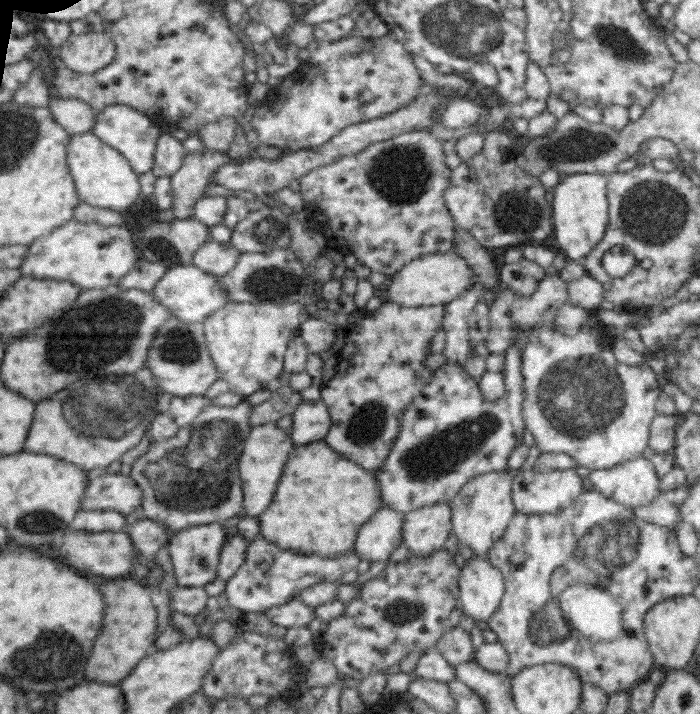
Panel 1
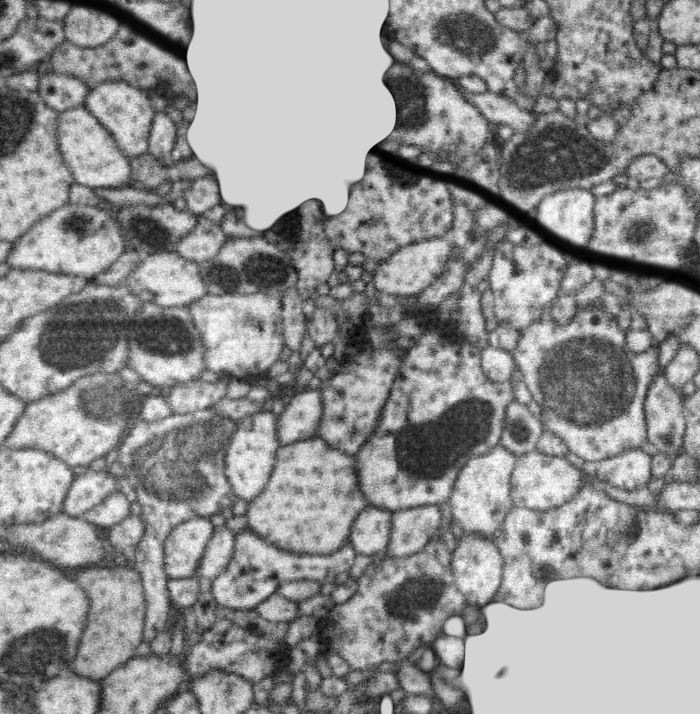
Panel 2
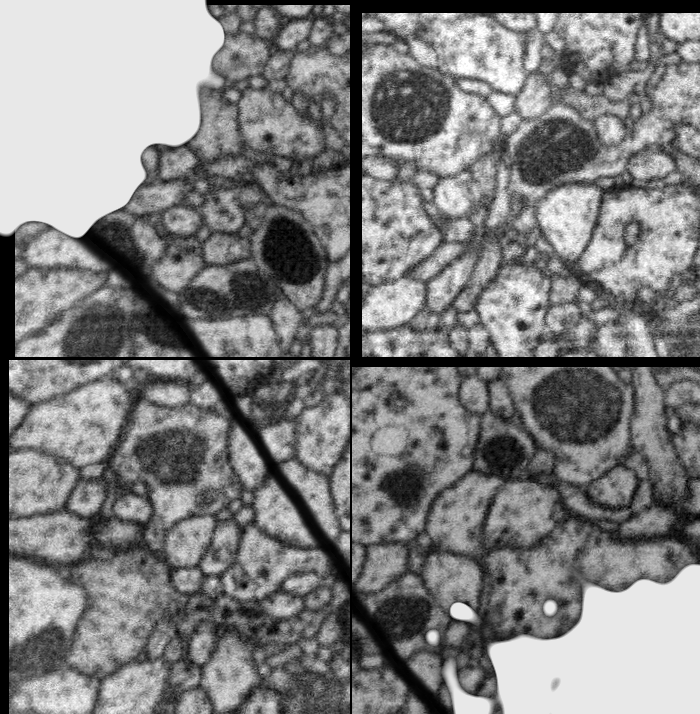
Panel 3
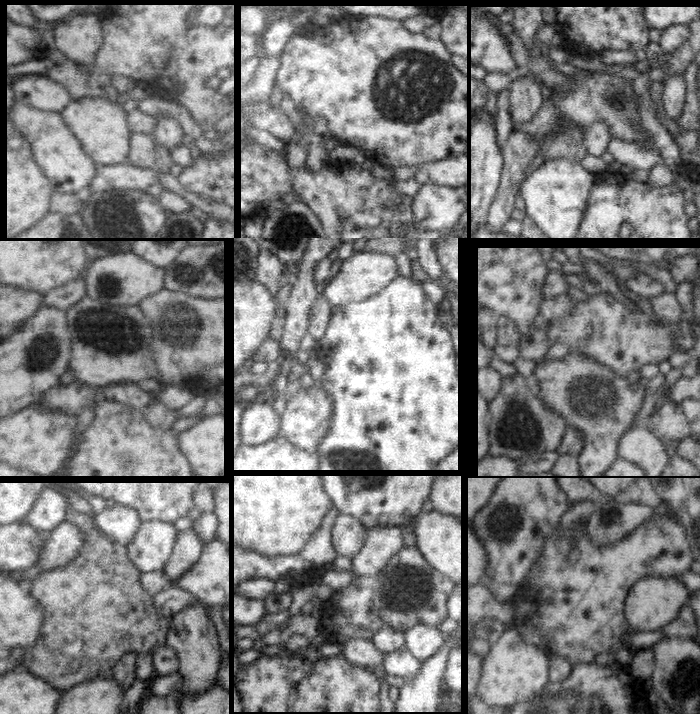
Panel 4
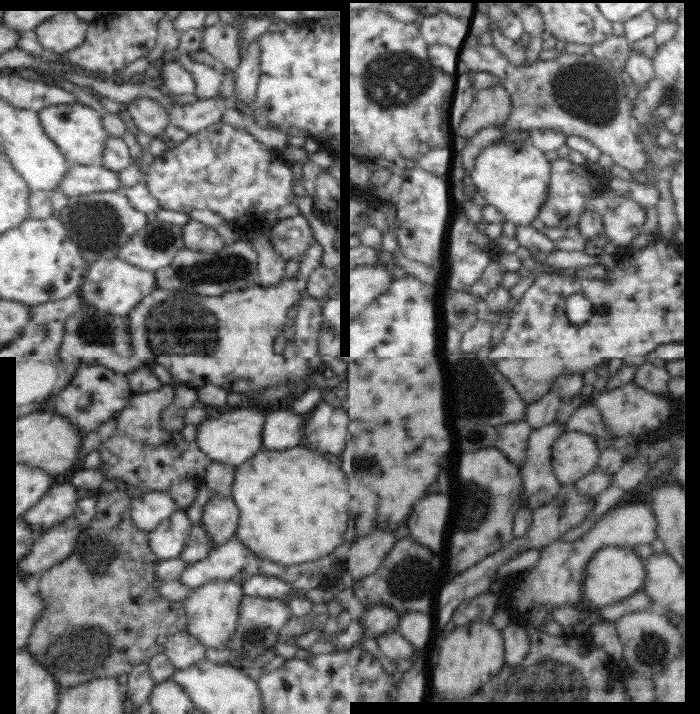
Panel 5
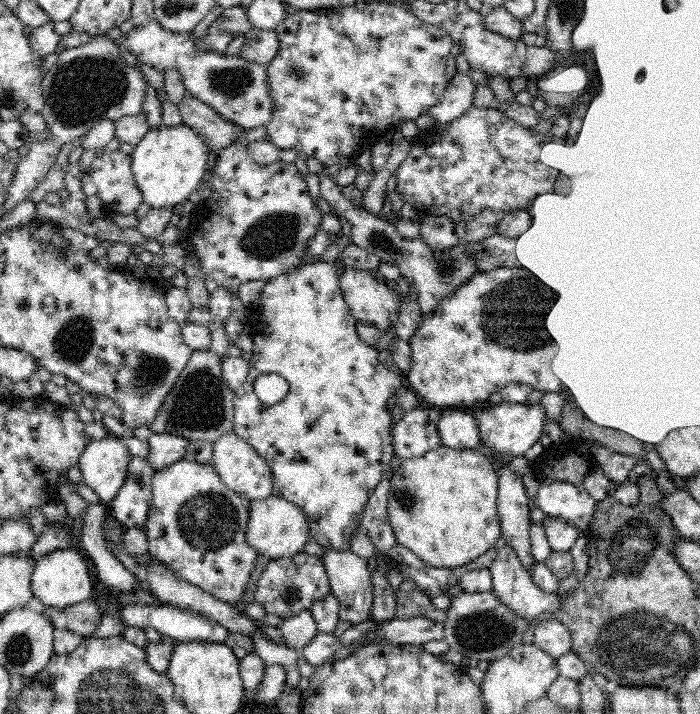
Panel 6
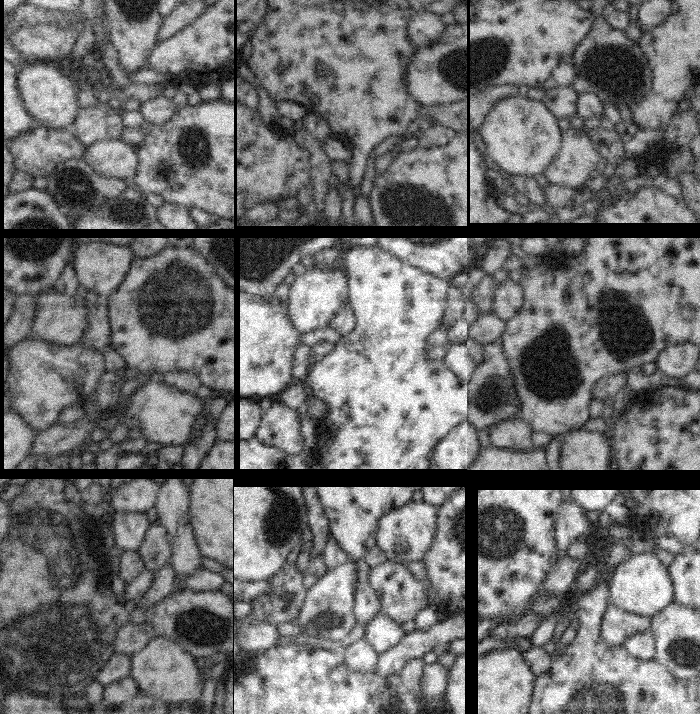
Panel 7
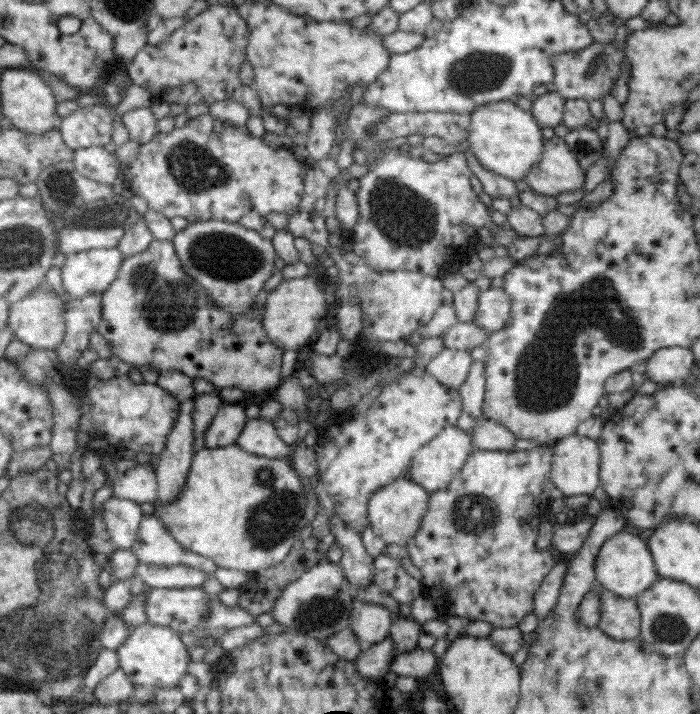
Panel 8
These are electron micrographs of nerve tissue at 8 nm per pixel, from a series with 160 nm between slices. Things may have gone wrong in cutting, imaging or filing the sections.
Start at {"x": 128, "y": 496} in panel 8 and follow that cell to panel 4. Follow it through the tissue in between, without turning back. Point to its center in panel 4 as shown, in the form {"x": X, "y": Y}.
{"x": 120, "y": 524}

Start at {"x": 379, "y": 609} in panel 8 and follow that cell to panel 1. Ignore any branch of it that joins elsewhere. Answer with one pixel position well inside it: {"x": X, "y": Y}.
{"x": 457, "y": 646}

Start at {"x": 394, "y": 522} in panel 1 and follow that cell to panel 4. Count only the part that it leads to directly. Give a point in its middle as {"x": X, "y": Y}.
{"x": 349, "y": 534}

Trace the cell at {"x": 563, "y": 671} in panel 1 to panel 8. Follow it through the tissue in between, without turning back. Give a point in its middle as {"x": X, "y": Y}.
{"x": 484, "y": 685}

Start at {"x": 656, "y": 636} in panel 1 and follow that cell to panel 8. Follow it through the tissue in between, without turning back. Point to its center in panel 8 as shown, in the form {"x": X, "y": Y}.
{"x": 625, "y": 567}

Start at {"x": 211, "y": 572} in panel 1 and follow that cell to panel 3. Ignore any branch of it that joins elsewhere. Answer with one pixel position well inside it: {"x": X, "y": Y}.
{"x": 187, "y": 546}

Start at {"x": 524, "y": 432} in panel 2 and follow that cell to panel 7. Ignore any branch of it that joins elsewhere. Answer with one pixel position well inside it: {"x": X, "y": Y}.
{"x": 492, "y": 397}

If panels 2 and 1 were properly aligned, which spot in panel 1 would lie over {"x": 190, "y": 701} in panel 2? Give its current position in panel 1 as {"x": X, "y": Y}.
{"x": 189, "y": 703}

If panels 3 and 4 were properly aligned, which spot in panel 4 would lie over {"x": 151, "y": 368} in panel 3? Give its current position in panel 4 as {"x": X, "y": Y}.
{"x": 116, "y": 381}

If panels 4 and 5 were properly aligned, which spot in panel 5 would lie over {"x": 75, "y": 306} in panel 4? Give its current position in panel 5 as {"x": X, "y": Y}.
{"x": 82, "y": 315}

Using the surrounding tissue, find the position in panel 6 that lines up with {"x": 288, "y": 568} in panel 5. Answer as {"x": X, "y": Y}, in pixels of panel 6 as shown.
{"x": 439, "y": 567}

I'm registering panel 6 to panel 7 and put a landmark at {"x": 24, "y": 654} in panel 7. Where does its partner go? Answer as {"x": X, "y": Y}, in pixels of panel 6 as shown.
{"x": 674, "y": 652}

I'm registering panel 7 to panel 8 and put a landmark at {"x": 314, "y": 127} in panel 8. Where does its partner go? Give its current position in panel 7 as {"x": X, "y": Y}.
{"x": 317, "y": 114}

